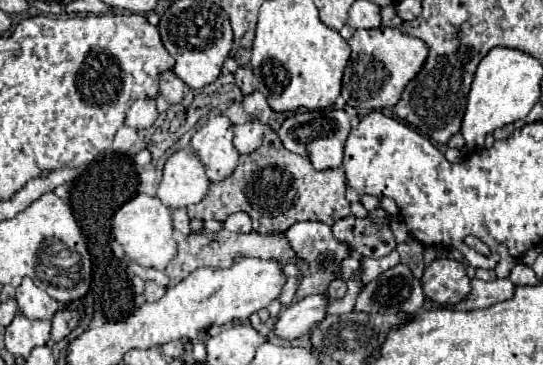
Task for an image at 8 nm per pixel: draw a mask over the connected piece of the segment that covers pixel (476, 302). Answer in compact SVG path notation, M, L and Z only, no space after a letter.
M510 278L504 280L492 280L492 282L484 282L484 280L472 280L472 292L470 296L462 302L456 304L456 310L478 310L478 308L488 308L496 302L502 300L510 300L514 296L514 284Z

